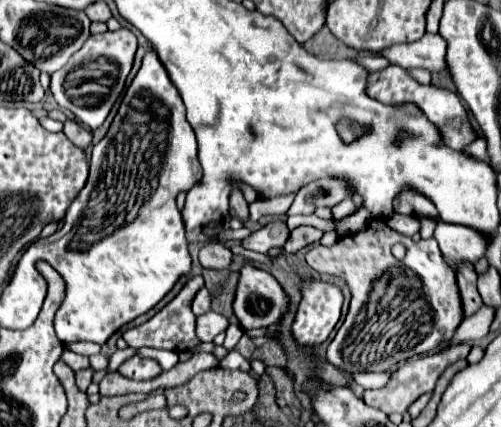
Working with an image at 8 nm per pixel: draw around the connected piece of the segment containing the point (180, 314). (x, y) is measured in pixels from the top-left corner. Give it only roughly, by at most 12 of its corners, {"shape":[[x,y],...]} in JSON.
{"shape":[[202,275],[150,321],[124,331],[134,349],[188,351],[202,345],[196,335],[192,299]]}

